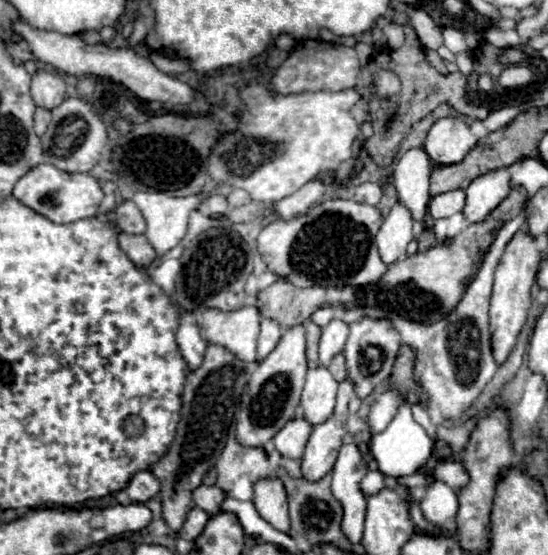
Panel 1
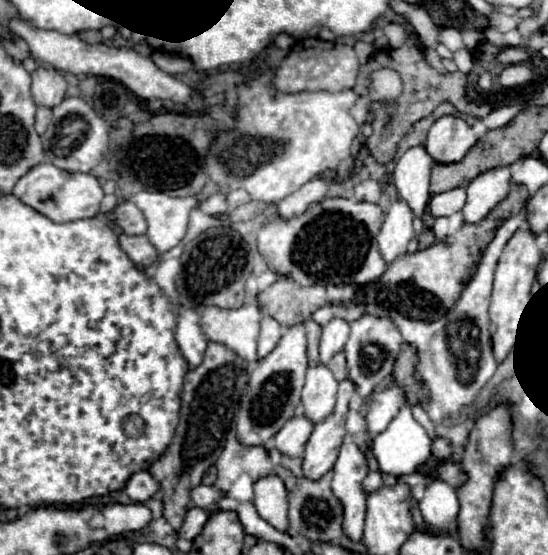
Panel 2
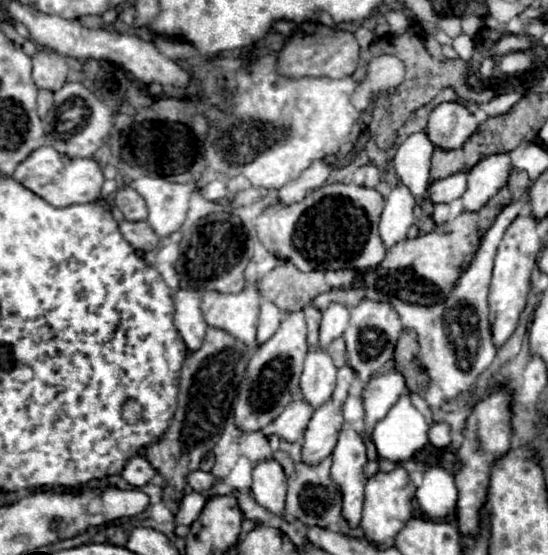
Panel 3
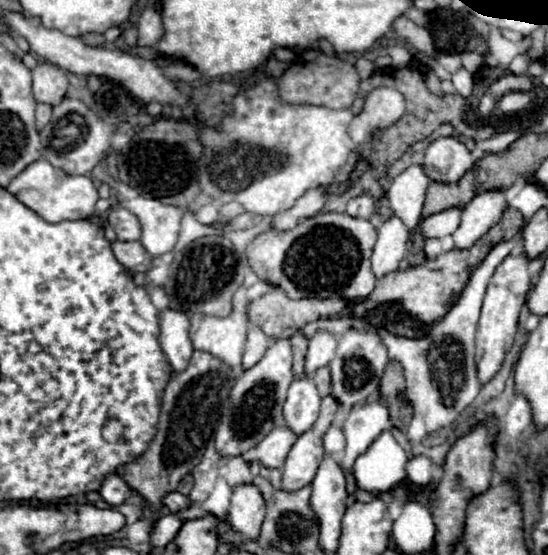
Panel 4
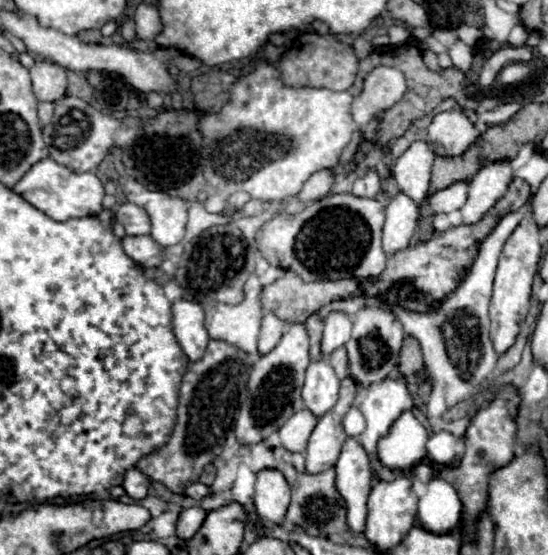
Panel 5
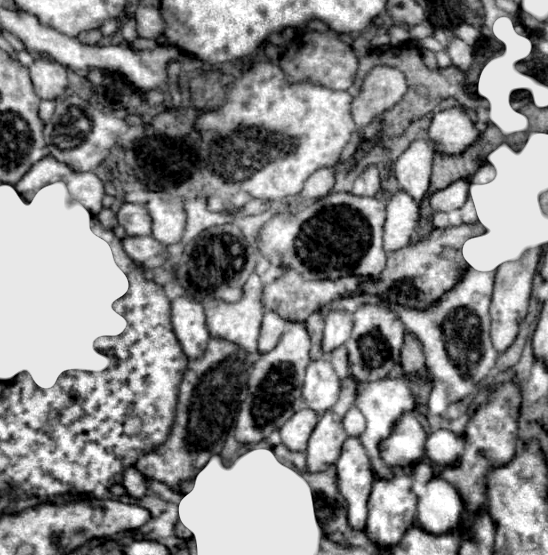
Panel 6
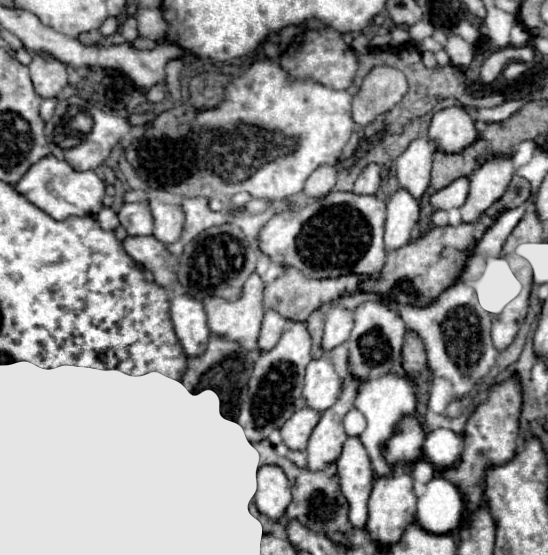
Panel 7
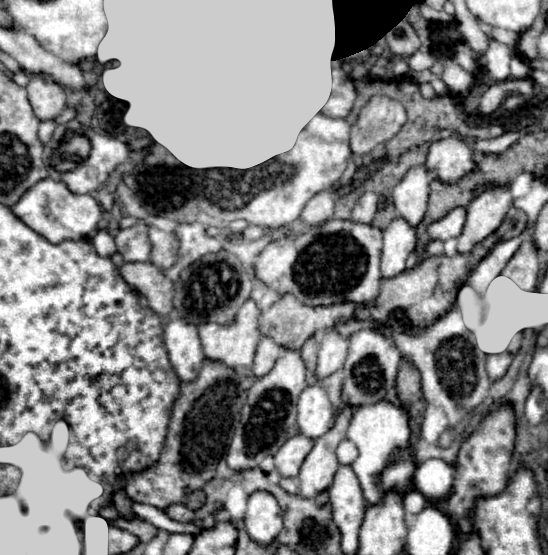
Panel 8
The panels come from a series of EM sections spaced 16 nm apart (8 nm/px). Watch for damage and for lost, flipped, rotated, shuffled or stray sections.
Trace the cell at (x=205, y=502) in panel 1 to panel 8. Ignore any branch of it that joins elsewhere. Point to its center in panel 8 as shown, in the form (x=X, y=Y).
(x=179, y=512)

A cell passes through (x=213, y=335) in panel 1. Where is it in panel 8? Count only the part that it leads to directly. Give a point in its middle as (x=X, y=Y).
(x=236, y=344)

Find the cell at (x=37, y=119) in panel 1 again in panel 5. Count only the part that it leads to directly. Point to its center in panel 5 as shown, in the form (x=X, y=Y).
(x=45, y=113)

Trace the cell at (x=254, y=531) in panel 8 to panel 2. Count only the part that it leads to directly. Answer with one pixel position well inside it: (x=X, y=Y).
(x=271, y=498)

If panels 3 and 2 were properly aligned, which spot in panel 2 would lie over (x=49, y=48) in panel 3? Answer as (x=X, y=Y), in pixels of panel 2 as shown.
(x=48, y=63)

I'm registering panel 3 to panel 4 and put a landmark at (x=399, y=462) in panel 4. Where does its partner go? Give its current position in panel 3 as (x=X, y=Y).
(x=418, y=427)

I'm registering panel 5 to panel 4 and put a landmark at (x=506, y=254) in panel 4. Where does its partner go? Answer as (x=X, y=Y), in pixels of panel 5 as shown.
(x=515, y=226)

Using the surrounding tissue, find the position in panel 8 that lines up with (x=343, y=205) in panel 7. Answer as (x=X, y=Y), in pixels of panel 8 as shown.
(x=339, y=234)

